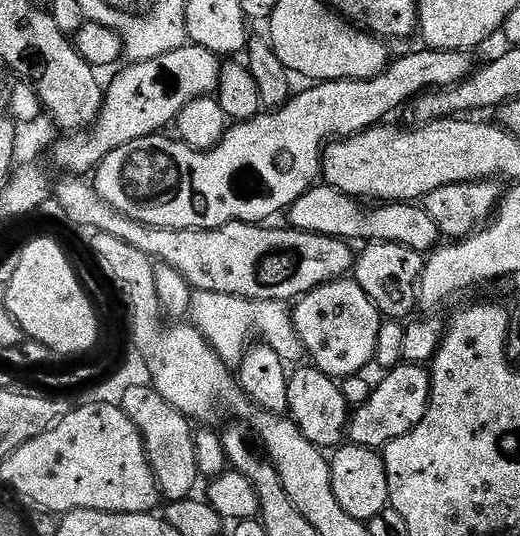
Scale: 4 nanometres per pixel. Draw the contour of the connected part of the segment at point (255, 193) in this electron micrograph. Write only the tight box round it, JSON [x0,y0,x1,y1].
[91,48,475,230]

